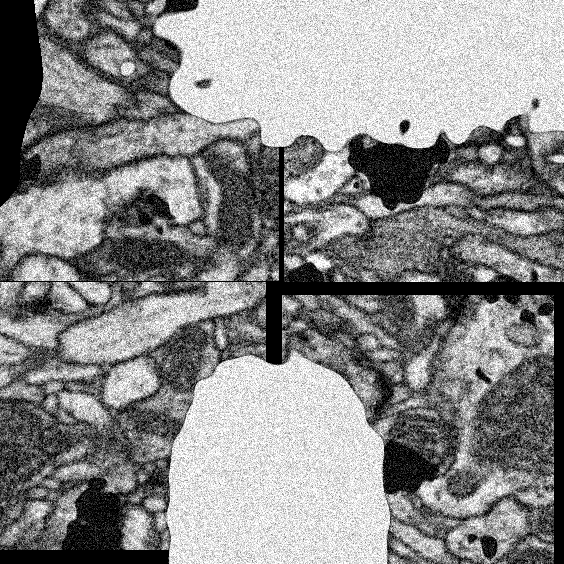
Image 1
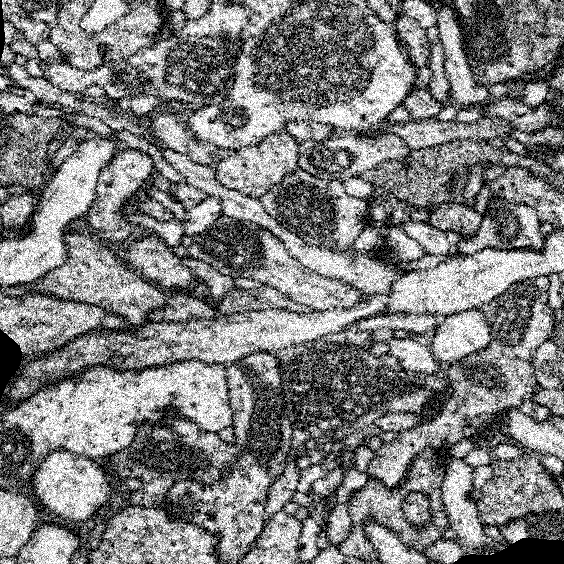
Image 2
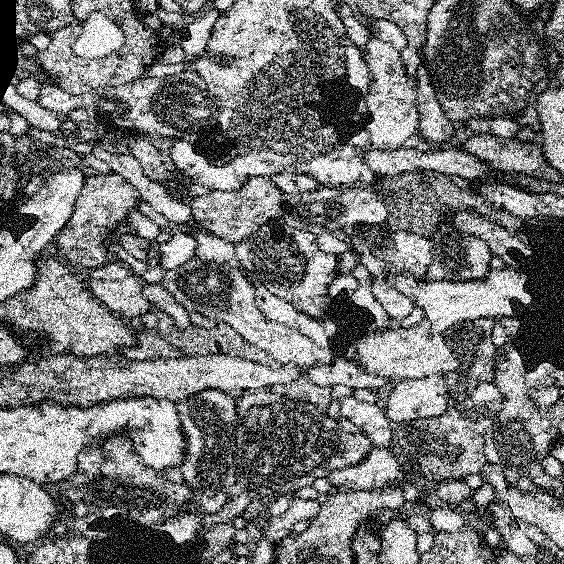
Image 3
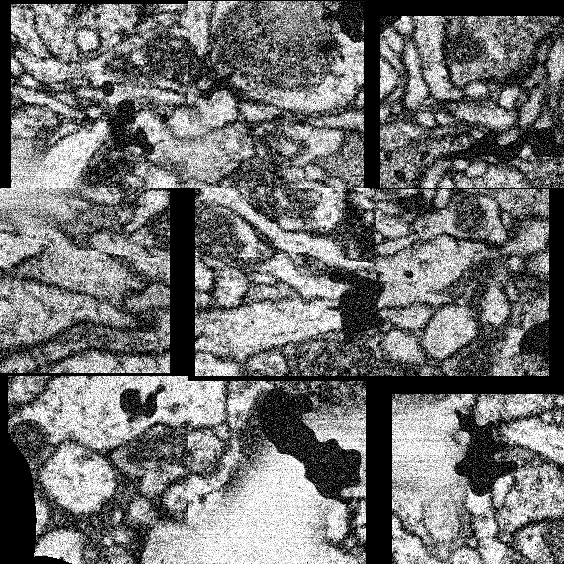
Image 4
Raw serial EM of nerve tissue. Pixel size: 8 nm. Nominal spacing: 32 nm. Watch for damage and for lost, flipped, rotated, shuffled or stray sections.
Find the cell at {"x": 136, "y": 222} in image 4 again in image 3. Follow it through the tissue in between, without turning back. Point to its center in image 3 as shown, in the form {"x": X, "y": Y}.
{"x": 182, "y": 247}

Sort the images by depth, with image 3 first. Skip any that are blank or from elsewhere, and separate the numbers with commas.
3, 1, 2, 4

